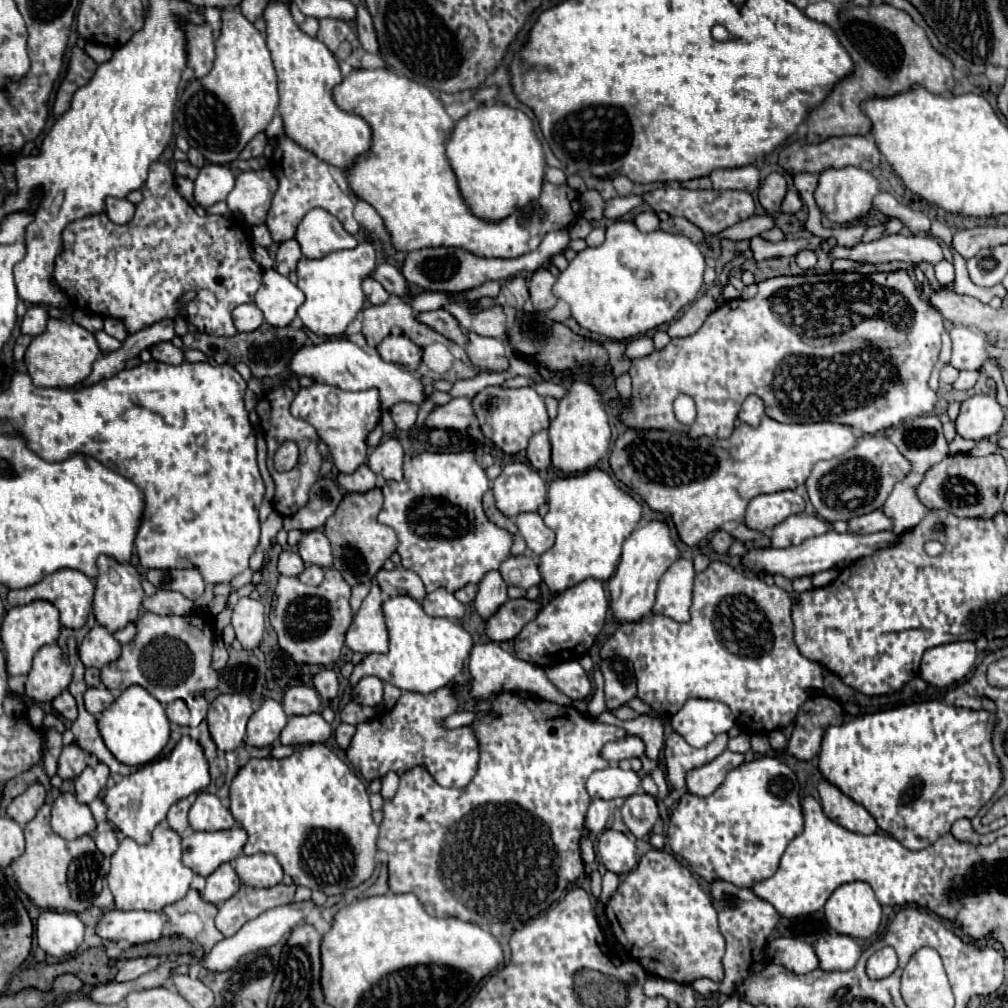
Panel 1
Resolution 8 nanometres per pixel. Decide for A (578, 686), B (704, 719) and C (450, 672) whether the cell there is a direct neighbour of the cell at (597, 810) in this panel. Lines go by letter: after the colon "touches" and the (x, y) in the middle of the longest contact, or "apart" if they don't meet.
A: apart
B: apart
C: apart

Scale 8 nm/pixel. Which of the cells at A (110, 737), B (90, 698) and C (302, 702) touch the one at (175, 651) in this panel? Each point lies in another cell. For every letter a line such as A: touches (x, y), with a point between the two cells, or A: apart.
A: touches (145, 690)
B: touches (107, 687)
C: apart

